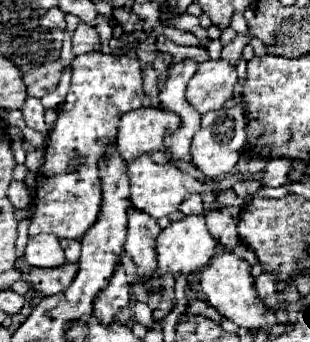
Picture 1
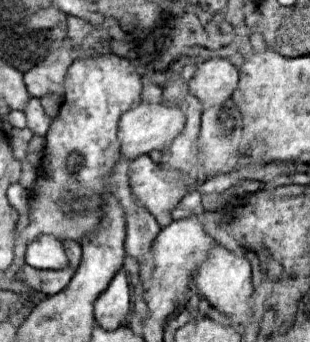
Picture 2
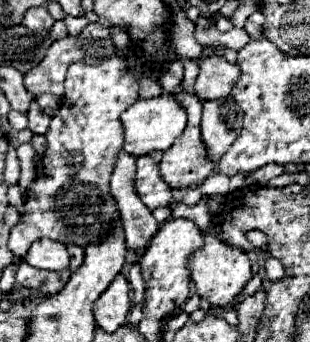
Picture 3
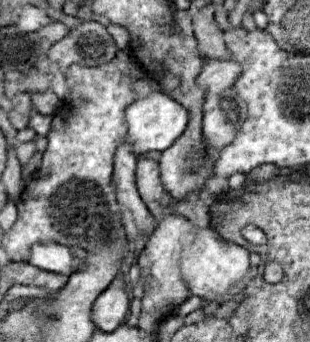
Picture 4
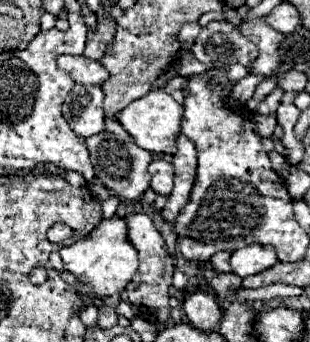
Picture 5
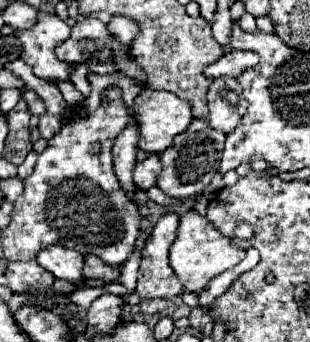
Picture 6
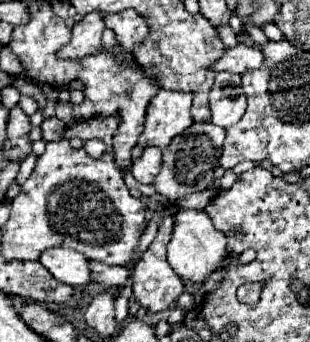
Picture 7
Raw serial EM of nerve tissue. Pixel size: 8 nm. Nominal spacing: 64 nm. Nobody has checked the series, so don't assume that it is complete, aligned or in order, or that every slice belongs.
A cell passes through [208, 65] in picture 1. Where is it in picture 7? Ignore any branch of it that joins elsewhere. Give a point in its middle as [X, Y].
[243, 59]

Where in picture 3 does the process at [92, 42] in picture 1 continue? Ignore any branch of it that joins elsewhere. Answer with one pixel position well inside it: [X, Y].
[74, 24]

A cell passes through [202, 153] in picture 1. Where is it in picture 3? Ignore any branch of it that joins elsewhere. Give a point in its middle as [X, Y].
[221, 120]

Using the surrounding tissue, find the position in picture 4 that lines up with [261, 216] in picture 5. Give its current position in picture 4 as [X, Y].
[48, 216]

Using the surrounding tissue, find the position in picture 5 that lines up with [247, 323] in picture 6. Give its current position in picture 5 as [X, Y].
[62, 323]

